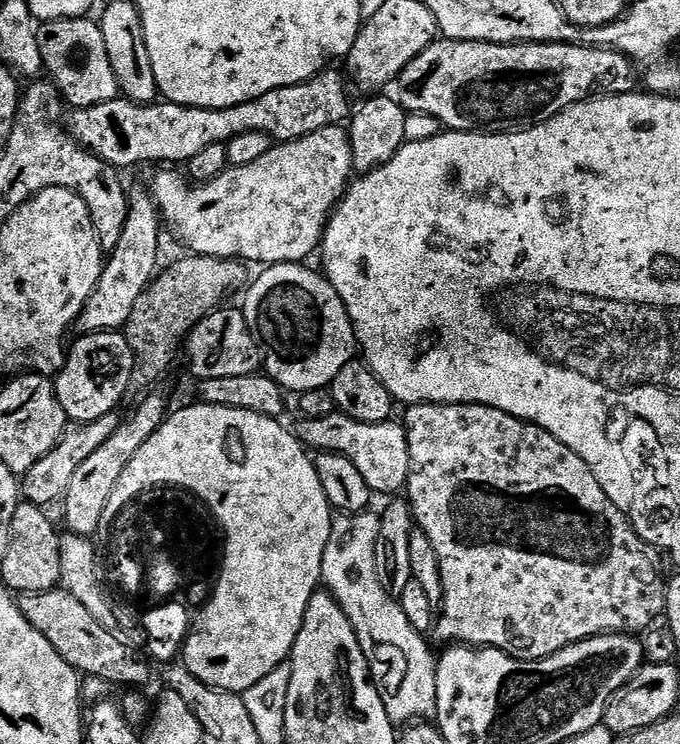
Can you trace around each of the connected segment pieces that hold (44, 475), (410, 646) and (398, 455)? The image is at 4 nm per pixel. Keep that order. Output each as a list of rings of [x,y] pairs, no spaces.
[[[115,411],[94,422],[69,423],[64,429],[62,438],[54,446],[54,450],[50,450],[46,458],[42,458],[28,472],[23,473],[23,499],[27,503],[41,506],[59,505],[70,490],[70,478],[74,478],[78,466],[82,466],[82,462],[86,462],[86,458],[90,458],[90,454],[94,454],[94,450],[98,450],[98,446],[102,446],[102,442],[106,442],[106,438],[110,438],[110,434],[118,430],[121,421],[121,413]]]
[[[365,510],[359,514],[340,514],[335,517],[332,526],[332,537],[326,546],[326,554],[322,558],[322,580],[327,586],[327,589],[336,597],[336,601],[342,606],[346,616],[350,618],[350,622],[354,626],[354,632],[358,634],[358,642],[366,654],[368,665],[374,670],[375,675],[378,677],[378,683],[384,693],[384,705],[388,711],[388,717],[392,719],[393,725],[404,726],[409,722],[423,721],[425,718],[431,717],[433,713],[435,713],[436,703],[438,702],[438,682],[436,681],[437,657],[434,655],[434,652],[432,656],[431,650],[428,649],[427,642],[424,641],[427,639],[412,625],[410,618],[406,618],[404,608],[400,605],[399,599],[388,591],[387,586],[384,585],[384,581],[380,578],[380,557],[378,555],[380,551],[380,516],[376,514],[371,516],[370,513],[371,511]]]
[[[332,410],[329,416],[312,416],[309,420],[304,420],[298,427],[298,435],[301,444],[316,452],[337,452],[346,458],[350,458],[350,462],[354,462],[354,466],[358,466],[358,470],[362,470],[362,478],[366,478],[366,482],[372,487],[373,493],[391,497],[393,494],[400,494],[407,489],[408,476],[412,473],[412,459],[410,458],[410,446],[408,445],[408,429],[400,422],[385,422],[382,424],[371,424],[370,422],[360,422],[354,418],[344,415],[339,410]]]

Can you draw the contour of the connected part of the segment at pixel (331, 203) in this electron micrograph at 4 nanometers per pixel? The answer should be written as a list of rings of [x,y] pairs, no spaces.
[[[333,126],[331,128],[323,128],[322,130],[314,130],[314,134],[306,134],[297,140],[291,140],[285,144],[277,143],[266,154],[262,154],[262,158],[258,158],[258,162],[250,162],[246,166],[238,166],[233,168],[229,166],[221,176],[213,180],[205,180],[203,182],[193,182],[183,171],[180,170],[164,170],[168,172],[160,172],[153,180],[150,180],[150,191],[152,197],[156,200],[156,205],[160,208],[160,218],[165,225],[168,224],[176,231],[176,236],[182,243],[188,247],[189,253],[198,256],[217,256],[222,260],[238,260],[247,262],[249,265],[255,266],[271,266],[273,264],[299,264],[307,261],[308,255],[312,251],[321,247],[324,239],[324,230],[328,227],[328,221],[332,219],[333,212],[336,211],[340,199],[348,191],[350,181],[354,176],[352,167],[352,146],[347,131],[343,127]]]

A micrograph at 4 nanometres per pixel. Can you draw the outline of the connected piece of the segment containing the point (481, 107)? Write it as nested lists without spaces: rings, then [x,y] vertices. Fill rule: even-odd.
[[[438,38],[410,66],[406,66],[398,77],[398,99],[404,111],[430,114],[438,118],[438,122],[445,129],[454,132],[519,132],[521,128],[533,128],[535,124],[544,124],[550,118],[562,114],[570,106],[581,104],[597,96],[621,96],[627,92],[635,92],[638,88],[638,68],[633,61],[613,48],[593,48],[582,44],[491,44],[490,42],[470,42],[469,40],[446,40]]]

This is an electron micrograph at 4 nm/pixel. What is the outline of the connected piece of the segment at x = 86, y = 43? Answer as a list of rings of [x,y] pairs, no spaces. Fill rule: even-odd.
[[[88,16],[78,18],[58,18],[45,20],[38,27],[38,46],[42,50],[44,72],[49,76],[51,83],[56,85],[61,97],[72,103],[73,109],[98,106],[102,102],[110,102],[121,95],[118,78],[114,74],[114,66],[110,66],[110,54],[106,54],[106,38],[102,38],[102,30],[95,19]]]

